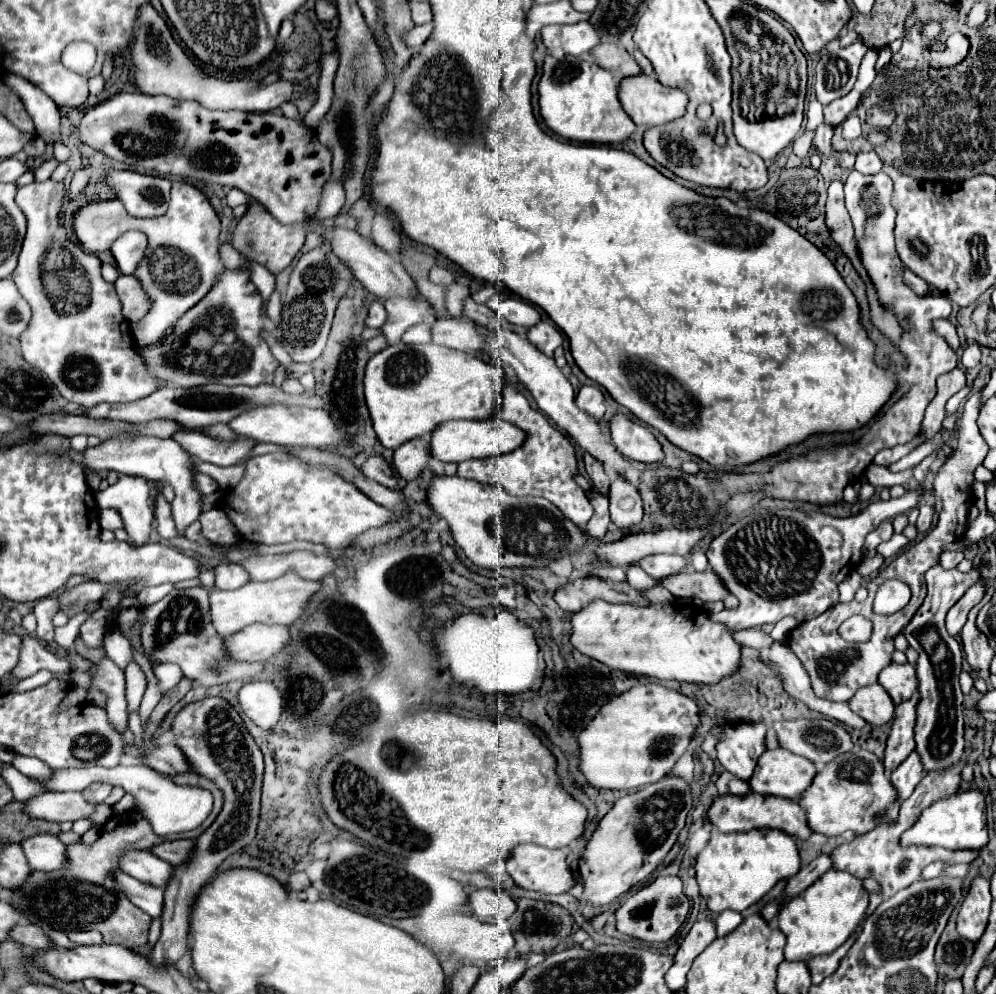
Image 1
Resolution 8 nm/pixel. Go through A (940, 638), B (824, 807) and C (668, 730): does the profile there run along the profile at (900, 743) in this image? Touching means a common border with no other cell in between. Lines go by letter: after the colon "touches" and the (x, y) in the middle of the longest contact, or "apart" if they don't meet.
A: touches (916, 720)
B: touches (884, 766)
C: apart

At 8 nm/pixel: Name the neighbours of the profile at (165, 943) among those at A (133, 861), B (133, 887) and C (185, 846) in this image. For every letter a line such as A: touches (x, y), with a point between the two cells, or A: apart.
A: touches (170, 877)
B: touches (163, 902)
C: touches (189, 858)

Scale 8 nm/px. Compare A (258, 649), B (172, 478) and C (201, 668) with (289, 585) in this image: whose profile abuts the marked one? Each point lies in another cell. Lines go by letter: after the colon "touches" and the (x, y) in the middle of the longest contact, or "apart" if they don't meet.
A: touches (257, 622)
B: apart
C: touches (211, 618)

